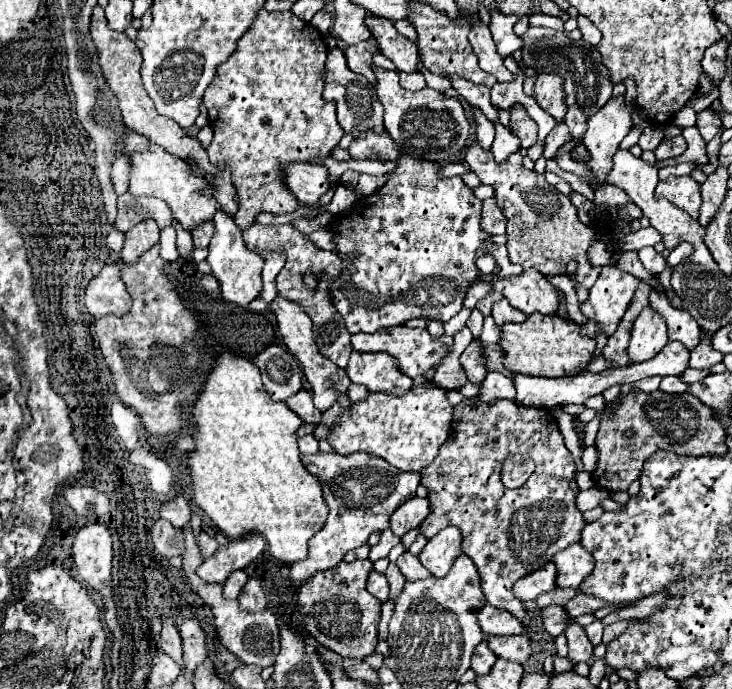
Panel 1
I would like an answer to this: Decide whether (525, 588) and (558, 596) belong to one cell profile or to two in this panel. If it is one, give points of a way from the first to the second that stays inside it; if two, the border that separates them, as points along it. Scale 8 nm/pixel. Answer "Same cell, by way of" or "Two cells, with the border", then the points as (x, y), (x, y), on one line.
Two cells, with the border (535, 601), (538, 597), (540, 597), (541, 594), (548, 593), (548, 591), (553, 591), (554, 589), (557, 589), (557, 587)

